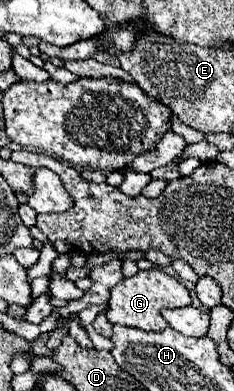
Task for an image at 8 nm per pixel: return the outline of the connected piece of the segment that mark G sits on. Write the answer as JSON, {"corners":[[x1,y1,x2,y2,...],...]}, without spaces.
{"corners":[[155,267,149,271,139,271,137,275,119,281,111,289,107,319,111,323,137,327,143,331,163,331,167,327,167,321,161,317,161,309,165,309,165,307,187,307,187,305,191,305,189,291,177,281,177,277]]}

